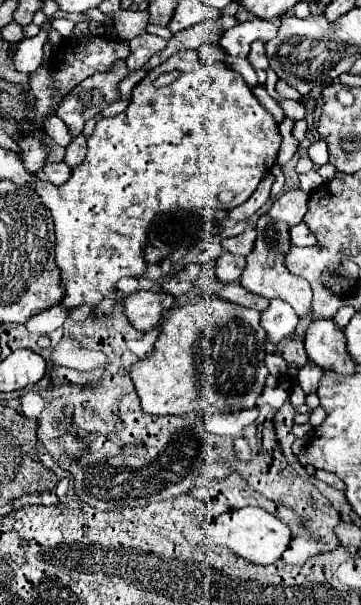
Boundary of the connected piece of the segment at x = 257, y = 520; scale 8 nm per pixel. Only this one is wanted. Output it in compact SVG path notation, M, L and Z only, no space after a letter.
M239 508L239 510L229 510L221 516L215 518L209 538L221 546L231 548L235 554L241 558L255 562L255 564L273 564L281 558L281 554L289 548L293 536L287 524L283 524L279 518L273 514L261 510L261 508Z

